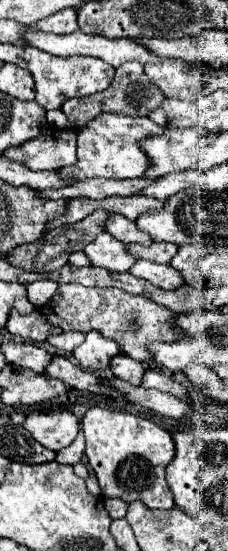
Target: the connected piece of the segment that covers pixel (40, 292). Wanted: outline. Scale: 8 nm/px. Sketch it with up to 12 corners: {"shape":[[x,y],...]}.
{"shape":[[48,279],[28,285],[28,299],[42,307],[52,299],[58,285]]}

